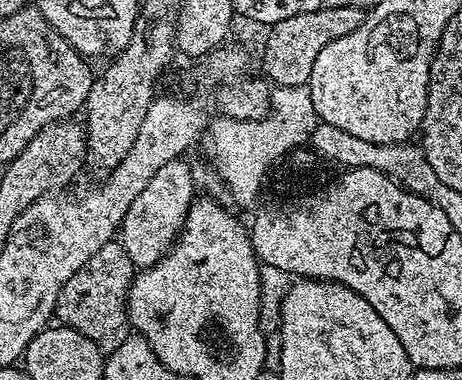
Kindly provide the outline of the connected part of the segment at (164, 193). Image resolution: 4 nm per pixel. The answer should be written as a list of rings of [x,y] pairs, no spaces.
[[[180,157],[169,161],[169,165],[161,165],[157,173],[153,173],[153,181],[137,193],[137,201],[129,205],[123,218],[123,226],[117,235],[123,244],[125,253],[129,253],[129,261],[133,261],[136,269],[152,267],[175,243],[179,230],[187,216],[187,210],[197,198],[195,179],[191,176],[191,167],[186,158]]]

